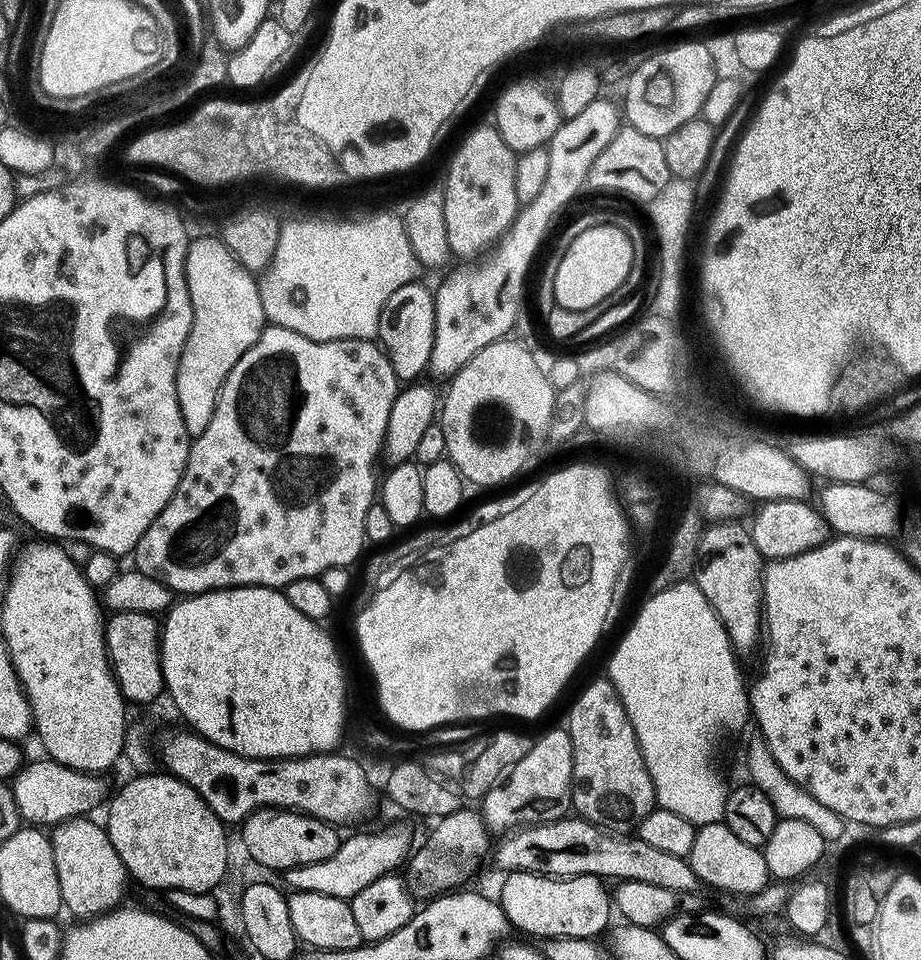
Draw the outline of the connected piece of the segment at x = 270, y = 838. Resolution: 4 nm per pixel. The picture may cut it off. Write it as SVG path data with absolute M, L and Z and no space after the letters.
M279 808L256 809L242 821L240 830L249 858L264 868L277 868L277 870L310 866L310 862L322 862L322 858L330 858L330 854L338 850L342 839L341 833L336 833L339 831L326 820L320 820L317 816L308 816L304 812Z

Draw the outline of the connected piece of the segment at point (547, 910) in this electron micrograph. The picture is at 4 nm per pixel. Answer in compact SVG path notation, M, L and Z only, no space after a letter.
M509 872L503 877L498 901L508 916L513 929L521 928L537 938L565 936L568 939L586 939L599 937L604 927L607 929L608 908L610 912L610 892L604 889L605 881L599 876L542 876L538 872Z

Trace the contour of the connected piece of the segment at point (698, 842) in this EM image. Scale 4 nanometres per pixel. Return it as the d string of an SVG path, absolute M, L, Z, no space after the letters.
M723 822L718 824L701 824L696 829L696 837L694 838L694 846L687 856L690 866L694 870L694 874L698 874L701 885L717 888L720 892L733 892L739 898L747 898L756 892L761 892L767 884L770 883L768 867L766 866L766 858L761 849L750 846L750 842L742 842L742 838L738 838L738 834L734 834L734 830L730 830Z

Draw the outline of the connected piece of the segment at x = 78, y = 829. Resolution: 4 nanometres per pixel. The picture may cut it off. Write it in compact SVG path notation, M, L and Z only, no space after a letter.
M92 818L63 820L51 829L50 839L54 850L54 870L58 870L60 903L65 913L68 911L77 916L77 921L83 922L113 911L123 901L120 899L124 896L124 887L130 884L130 877L103 823L95 824Z

